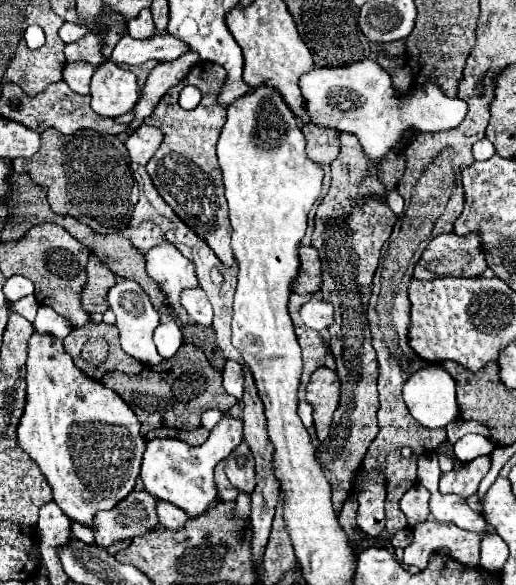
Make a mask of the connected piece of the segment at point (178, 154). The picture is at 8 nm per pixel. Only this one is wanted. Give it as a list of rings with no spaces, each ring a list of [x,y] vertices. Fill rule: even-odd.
[[[199,62],[194,67],[197,67],[197,72],[191,70],[189,73],[191,76],[187,75],[181,84],[169,88],[169,92],[159,100],[153,114],[143,120],[145,124],[155,126],[163,132],[163,142],[159,150],[153,154],[153,158],[149,160],[147,172],[155,188],[159,190],[159,194],[177,212],[177,216],[207,240],[207,244],[213,248],[213,252],[219,256],[219,260],[225,266],[233,266],[235,264],[235,256],[231,250],[233,230],[229,224],[227,200],[223,196],[223,178],[215,154],[215,144],[225,124],[225,108],[217,104],[219,88],[225,82],[225,70],[211,62]],[[189,84],[201,90],[203,100],[201,106],[197,106],[191,112],[185,112],[179,106],[177,98],[183,86]]]

